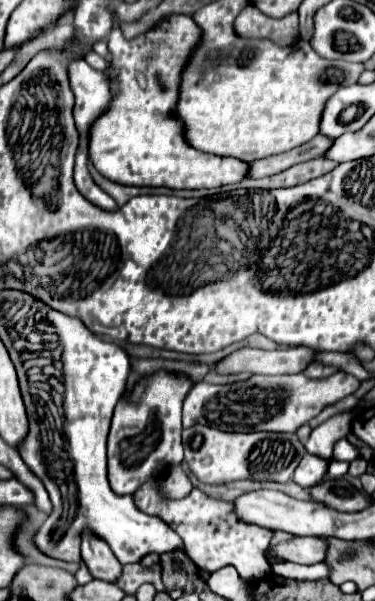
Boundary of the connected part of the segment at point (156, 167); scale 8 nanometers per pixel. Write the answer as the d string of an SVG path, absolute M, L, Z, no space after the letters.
M172 16L158 30L130 42L114 23L107 44L114 66L110 78L116 86L116 100L110 112L90 128L90 160L104 178L126 186L194 190L236 184L250 176L250 164L238 158L222 158L190 148L186 126L176 116L182 72L200 42L202 28L186 16Z

